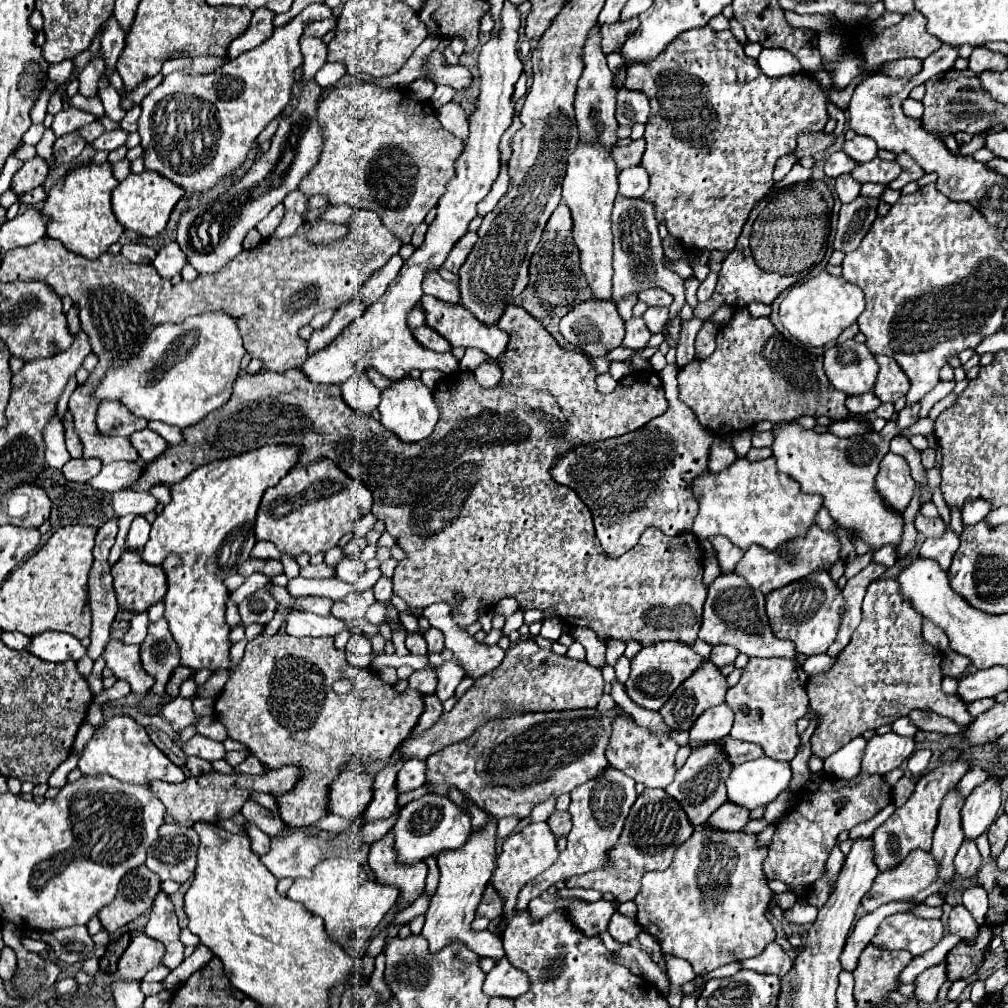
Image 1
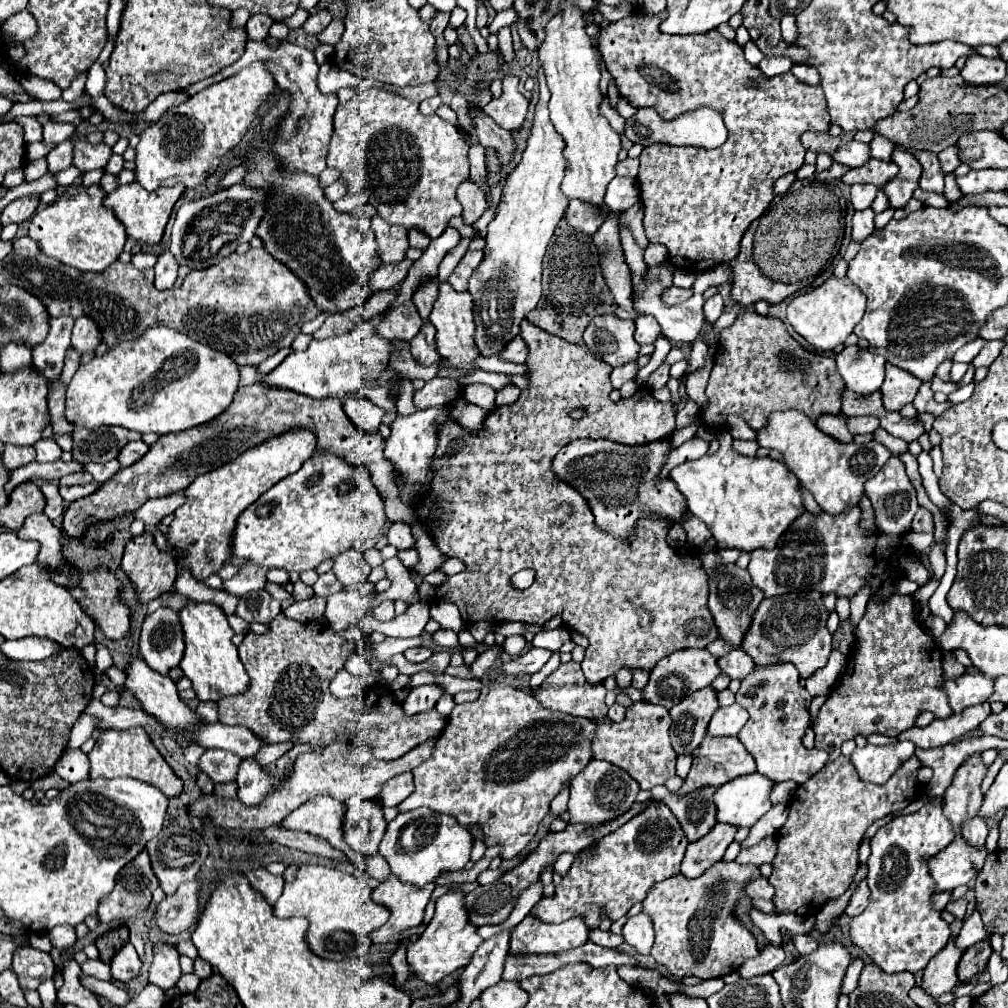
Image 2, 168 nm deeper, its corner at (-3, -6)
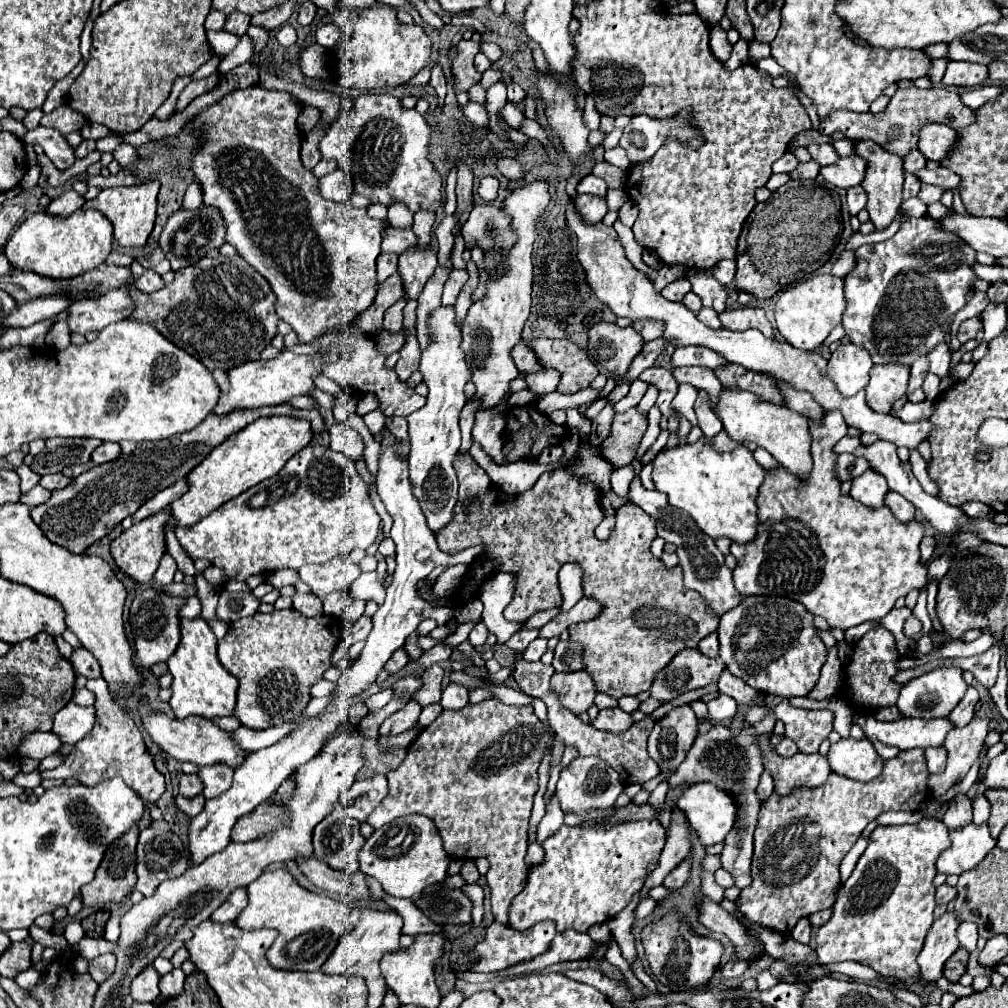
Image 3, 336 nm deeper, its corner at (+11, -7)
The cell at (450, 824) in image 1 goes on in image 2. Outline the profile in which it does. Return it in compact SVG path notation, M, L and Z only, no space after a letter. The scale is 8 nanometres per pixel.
M418 808L398 814L392 822L388 822L384 840L380 844L380 854L400 882L422 888L430 882L436 882L436 878L440 878L444 872L462 870L470 860L470 848L472 834L462 830L456 818L430 808Z

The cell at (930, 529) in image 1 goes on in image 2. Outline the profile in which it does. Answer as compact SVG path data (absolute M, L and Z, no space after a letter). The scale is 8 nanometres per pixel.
M920 508L912 520L912 530L914 532L934 532L934 522L932 522L932 514L926 508Z

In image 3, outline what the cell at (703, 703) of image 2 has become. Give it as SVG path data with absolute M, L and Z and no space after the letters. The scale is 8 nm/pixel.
M680 705L656 721L648 753L660 769L676 769L696 739L696 715L690 705Z

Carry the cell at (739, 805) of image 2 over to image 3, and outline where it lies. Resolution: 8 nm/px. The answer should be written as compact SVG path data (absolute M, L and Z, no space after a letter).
M714 783L688 787L680 795L678 807L686 813L694 833L706 847L720 843L734 827L738 815L738 801L732 791L724 791Z

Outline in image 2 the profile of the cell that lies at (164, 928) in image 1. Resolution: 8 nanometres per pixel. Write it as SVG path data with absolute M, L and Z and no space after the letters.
M156 942L154 944L154 960L152 960L152 966L150 966L148 982L158 986L164 992L174 988L178 978L182 976L178 958L180 958L180 954L170 944Z

